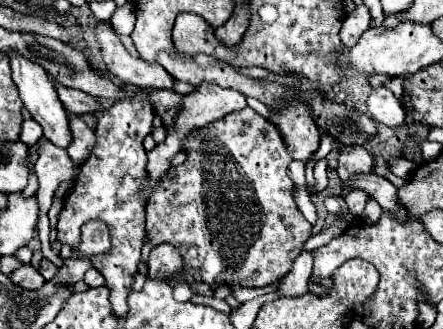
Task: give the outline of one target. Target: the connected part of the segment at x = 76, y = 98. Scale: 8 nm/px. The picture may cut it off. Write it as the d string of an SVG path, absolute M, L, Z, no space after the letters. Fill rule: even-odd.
M55 85L59 97L61 97L61 103L67 111L75 113L75 115L85 115L85 113L97 113L103 103L83 91L75 91L75 89L65 89L63 85Z

